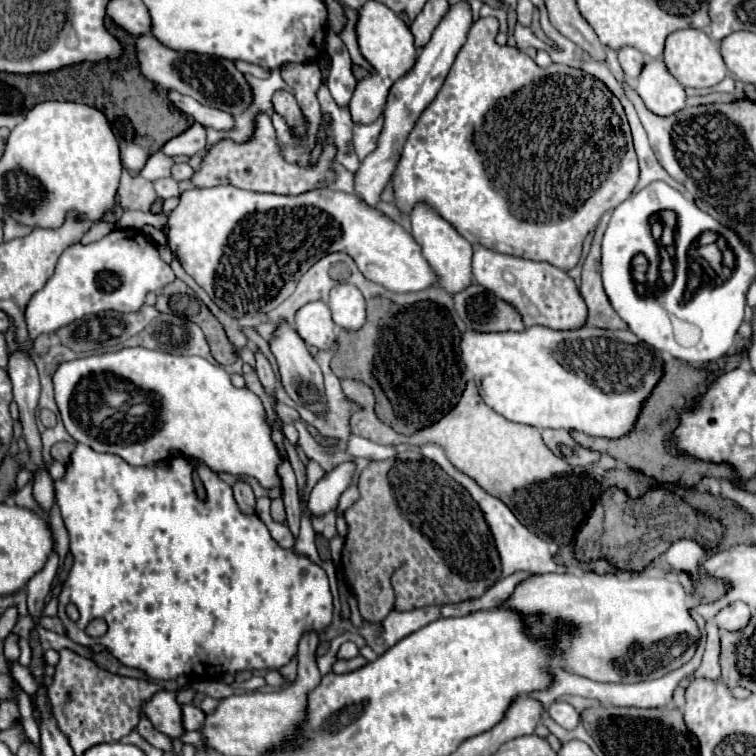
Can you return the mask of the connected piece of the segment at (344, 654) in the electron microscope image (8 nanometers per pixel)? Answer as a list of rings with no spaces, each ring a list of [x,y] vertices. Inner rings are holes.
[[[344,642],[344,644],[340,646],[338,654],[336,654],[338,660],[350,660],[350,658],[354,658],[354,656],[358,656],[358,648],[356,648],[354,642]]]

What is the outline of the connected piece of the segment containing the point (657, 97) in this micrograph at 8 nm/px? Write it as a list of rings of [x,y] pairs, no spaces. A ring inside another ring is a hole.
[[[660,58],[646,60],[636,82],[636,92],[644,100],[646,108],[658,116],[676,114],[686,106],[686,92],[682,84],[668,72]]]

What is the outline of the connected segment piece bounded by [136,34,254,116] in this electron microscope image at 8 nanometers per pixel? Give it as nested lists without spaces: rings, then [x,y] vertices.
[[[152,34],[138,36],[136,48],[138,48],[140,72],[154,84],[168,90],[176,90],[180,94],[188,94],[200,104],[228,112],[232,116],[242,114],[250,108],[254,98],[252,88],[246,82],[244,74],[236,70],[232,60],[222,60],[218,56],[206,56],[206,54],[194,54],[194,52],[176,52],[172,48],[162,46]]]

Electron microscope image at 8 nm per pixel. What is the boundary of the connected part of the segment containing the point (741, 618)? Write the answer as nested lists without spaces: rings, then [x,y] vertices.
[[[734,602],[730,606],[726,606],[724,610],[720,610],[716,614],[716,624],[722,630],[730,630],[730,632],[740,632],[742,628],[746,628],[746,624],[750,622],[752,610],[748,604],[744,602]]]

